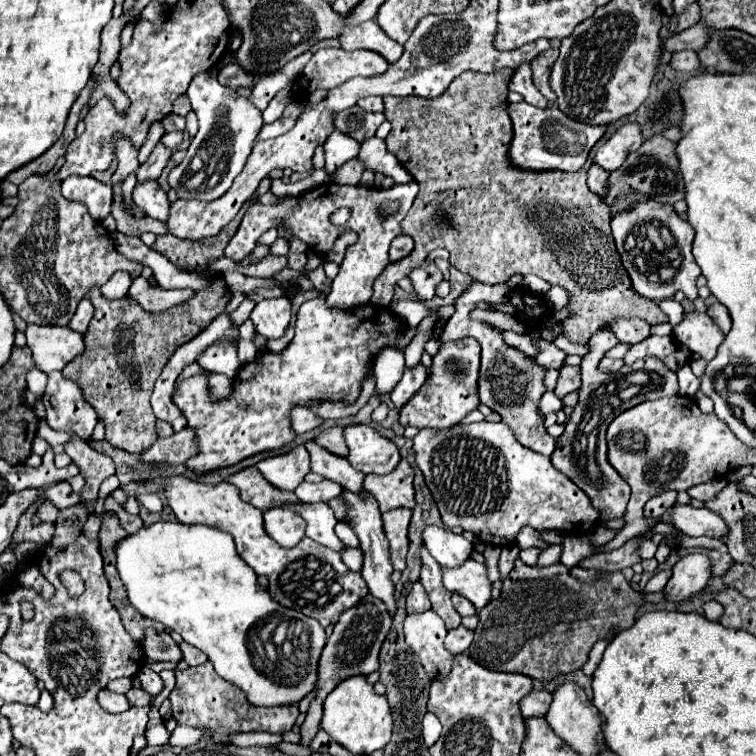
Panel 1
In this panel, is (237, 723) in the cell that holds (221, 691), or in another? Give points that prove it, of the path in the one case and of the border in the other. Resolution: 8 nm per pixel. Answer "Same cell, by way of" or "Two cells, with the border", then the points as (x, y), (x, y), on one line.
Same cell, by way of (219, 711)

